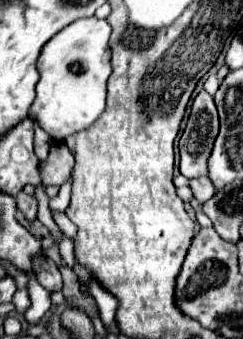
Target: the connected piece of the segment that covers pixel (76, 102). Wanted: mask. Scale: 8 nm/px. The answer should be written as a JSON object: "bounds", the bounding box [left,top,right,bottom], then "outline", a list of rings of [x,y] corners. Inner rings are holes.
{"bounds":[31,17,111,141],"outline":[[[83,17],[51,37],[41,49],[37,59],[37,97],[31,105],[31,115],[37,117],[51,139],[65,141],[69,135],[87,129],[105,111],[107,79],[111,75],[109,35],[111,27],[105,19]]]}

